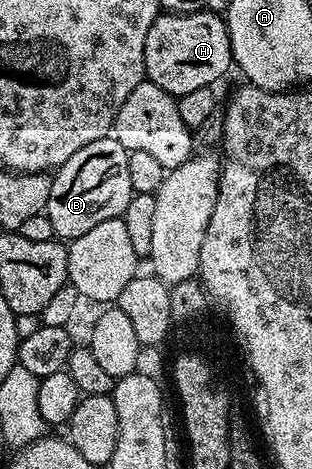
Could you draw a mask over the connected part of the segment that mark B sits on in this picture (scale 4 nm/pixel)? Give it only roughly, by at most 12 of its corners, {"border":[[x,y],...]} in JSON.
{"border":[[116,136],[52,174],[44,212],[58,238],[125,214],[134,194]]}

